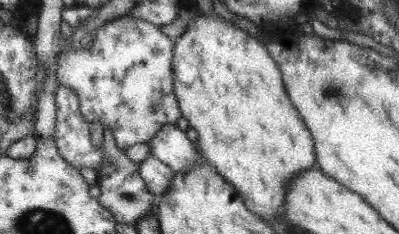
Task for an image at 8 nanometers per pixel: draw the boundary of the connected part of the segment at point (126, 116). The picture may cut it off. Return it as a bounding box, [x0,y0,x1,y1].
[55,19,181,150]

